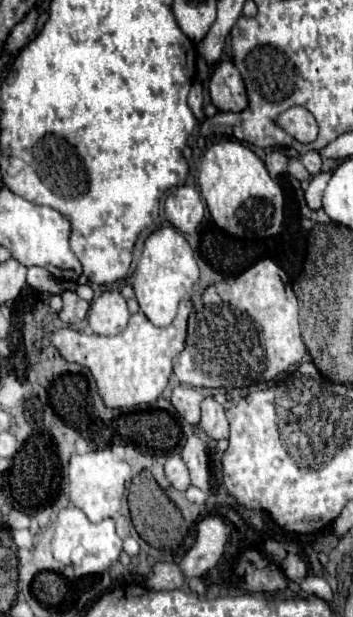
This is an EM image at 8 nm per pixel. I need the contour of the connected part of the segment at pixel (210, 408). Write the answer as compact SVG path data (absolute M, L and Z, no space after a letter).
M203 401L201 403L199 427L205 431L205 435L209 435L215 441L229 437L229 423L225 419L225 409L215 401Z

